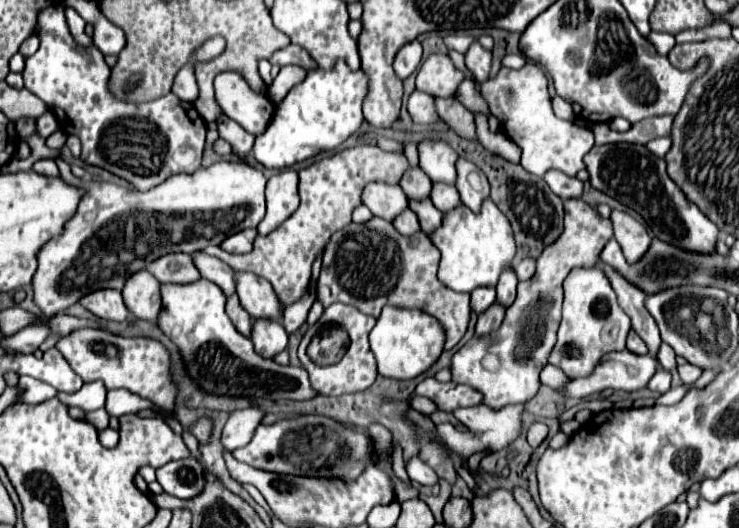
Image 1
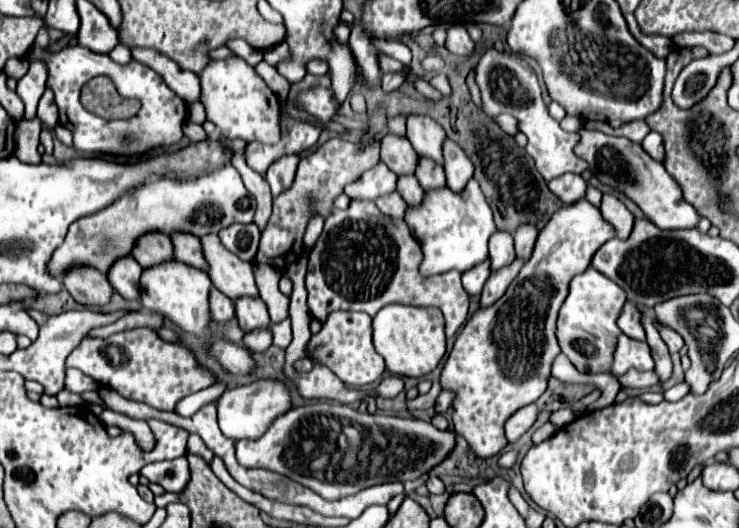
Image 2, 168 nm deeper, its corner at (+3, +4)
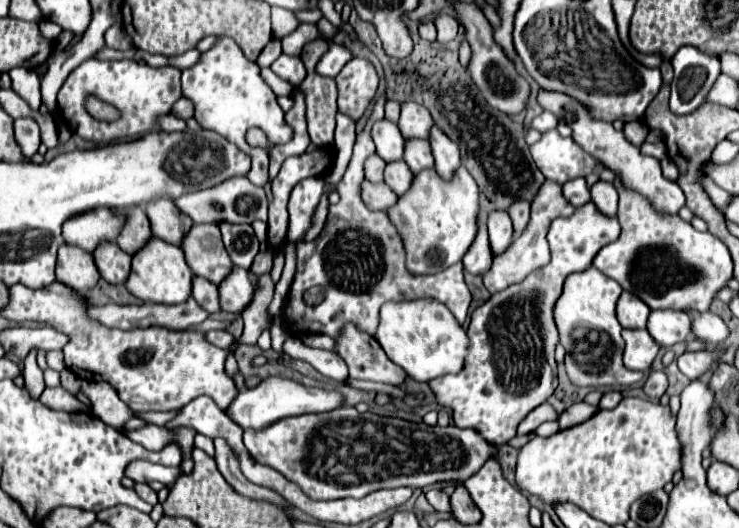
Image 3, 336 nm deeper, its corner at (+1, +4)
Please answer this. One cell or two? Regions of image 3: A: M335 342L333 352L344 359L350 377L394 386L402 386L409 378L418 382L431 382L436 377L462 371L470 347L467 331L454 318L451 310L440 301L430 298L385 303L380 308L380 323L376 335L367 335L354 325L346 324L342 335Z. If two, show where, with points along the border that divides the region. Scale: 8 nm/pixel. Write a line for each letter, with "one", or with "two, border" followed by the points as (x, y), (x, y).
A: two, border (374, 336), (386, 355), (406, 373), (408, 378)

